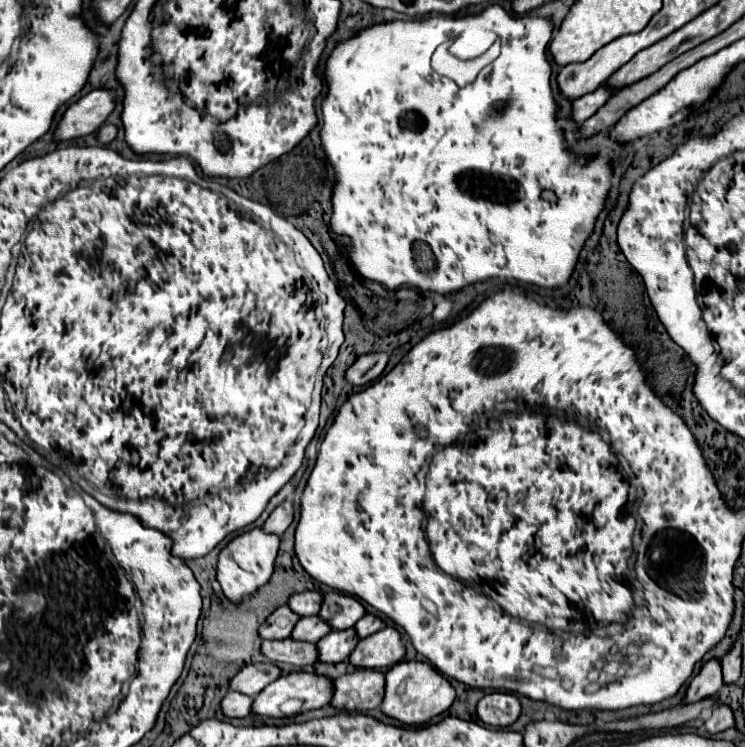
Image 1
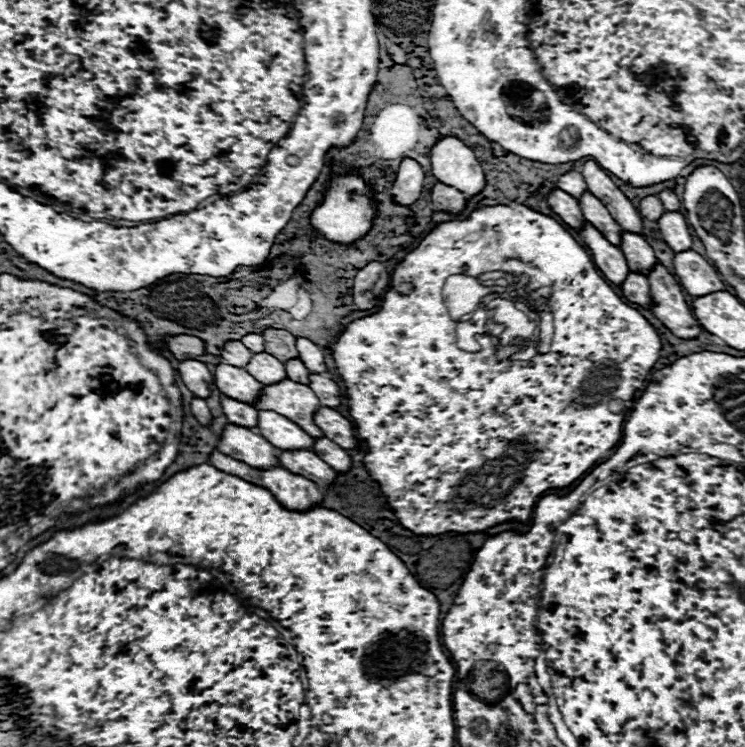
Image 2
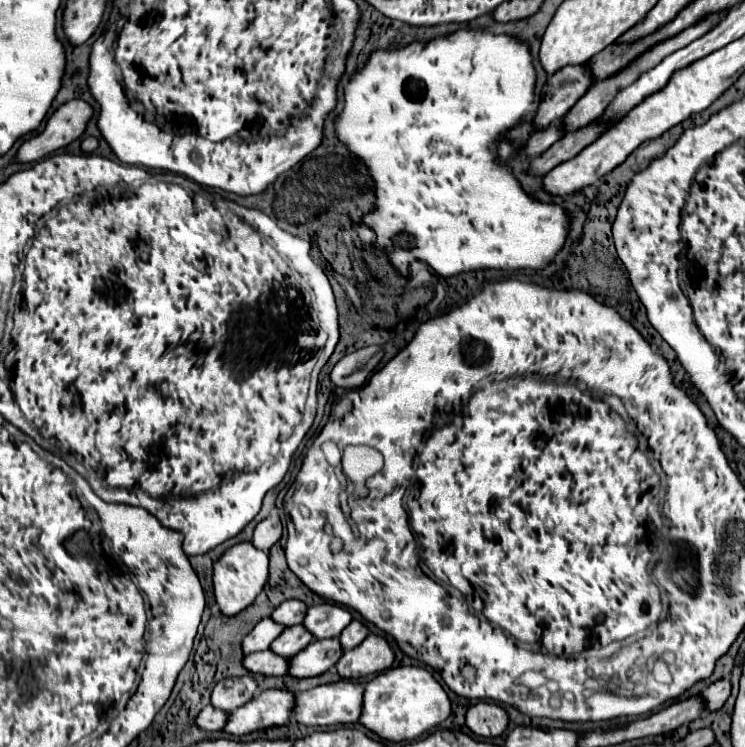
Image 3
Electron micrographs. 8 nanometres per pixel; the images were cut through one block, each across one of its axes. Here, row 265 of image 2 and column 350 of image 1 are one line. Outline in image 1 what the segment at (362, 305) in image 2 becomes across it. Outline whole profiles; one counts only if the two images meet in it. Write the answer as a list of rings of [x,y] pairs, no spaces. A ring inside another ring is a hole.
[[[374,352],[374,354],[360,356],[360,358],[348,368],[346,380],[348,380],[350,384],[356,384],[356,386],[370,384],[370,382],[374,382],[376,378],[382,376],[386,364],[388,364],[388,354],[386,354],[386,352]]]

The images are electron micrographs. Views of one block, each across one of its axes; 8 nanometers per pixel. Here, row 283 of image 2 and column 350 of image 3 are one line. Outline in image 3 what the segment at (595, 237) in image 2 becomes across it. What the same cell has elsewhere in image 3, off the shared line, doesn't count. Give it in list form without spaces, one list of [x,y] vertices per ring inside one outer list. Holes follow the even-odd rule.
[[[320,602],[308,608],[304,618],[304,626],[312,630],[316,640],[322,638],[336,638],[342,630],[352,622],[352,614],[346,606],[336,602]]]

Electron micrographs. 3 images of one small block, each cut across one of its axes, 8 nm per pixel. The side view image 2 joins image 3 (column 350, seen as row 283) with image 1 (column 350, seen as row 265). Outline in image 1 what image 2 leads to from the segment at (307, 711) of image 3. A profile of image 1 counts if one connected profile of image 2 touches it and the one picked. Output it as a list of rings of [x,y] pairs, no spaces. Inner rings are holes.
[[[356,670],[352,674],[344,674],[340,678],[334,680],[334,698],[332,698],[332,706],[340,708],[340,710],[356,710],[356,712],[366,712],[372,708],[378,708],[380,702],[384,700],[384,672],[380,670]]]

